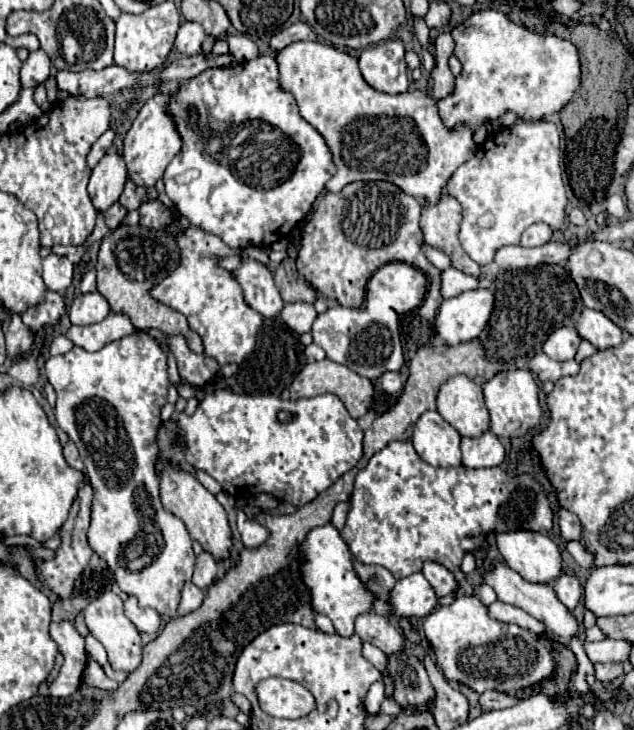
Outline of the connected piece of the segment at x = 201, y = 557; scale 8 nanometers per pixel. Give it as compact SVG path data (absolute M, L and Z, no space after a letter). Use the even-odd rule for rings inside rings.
M202 552L196 556L196 568L192 574L192 582L198 588L208 588L216 578L216 560L210 552Z

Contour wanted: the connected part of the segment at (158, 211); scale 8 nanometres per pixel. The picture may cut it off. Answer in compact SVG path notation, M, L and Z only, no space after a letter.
M146 202L140 206L140 224L152 230L164 230L176 216L162 202Z

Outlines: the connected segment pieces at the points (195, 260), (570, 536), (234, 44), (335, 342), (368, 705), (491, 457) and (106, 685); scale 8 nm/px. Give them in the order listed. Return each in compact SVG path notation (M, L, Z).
M192 226L176 236L176 242L182 250L182 262L178 270L174 270L166 280L152 288L150 294L188 318L190 328L198 332L204 342L206 356L218 360L220 364L240 364L256 346L262 316L246 306L238 282L228 270L222 270L216 264L218 256L232 256L236 252L228 248L218 236L212 236L210 232Z
M560 510L560 532L562 532L562 538L564 540L580 540L580 532L582 532L582 524L578 520L576 514L568 512L568 510Z
M230 34L228 36L228 46L230 46L232 56L236 56L238 62L254 60L256 56L260 56L258 46L252 40L248 40L244 34Z
M388 262L380 268L380 290L368 288L364 308L330 306L318 314L312 324L314 342L324 348L326 358L336 364L344 364L356 374L376 380L384 372L398 372L404 364L402 342L400 342L400 316L408 314L424 302L428 292L428 278L406 262Z
M376 682L376 684L370 686L370 690L368 690L366 698L364 698L364 708L366 708L366 712L368 712L368 714L378 714L382 700L384 700L384 686Z
M488 430L478 438L462 438L462 464L466 468L492 468L504 462L502 442Z
M88 660L88 666L84 670L84 686L92 686L92 688L100 688L100 690L116 690L118 688L118 684L114 680L110 680L94 660Z

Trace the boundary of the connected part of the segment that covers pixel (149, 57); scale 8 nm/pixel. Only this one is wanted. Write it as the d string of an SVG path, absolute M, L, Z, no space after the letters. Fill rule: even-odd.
M168 2L158 4L156 8L148 8L148 12L142 12L140 16L124 12L116 20L114 62L122 68L128 68L128 72L150 72L150 70L162 68L174 48L178 28L180 28L180 10L176 8L176 4L174 8ZM132 28L134 28L134 34L130 32Z

